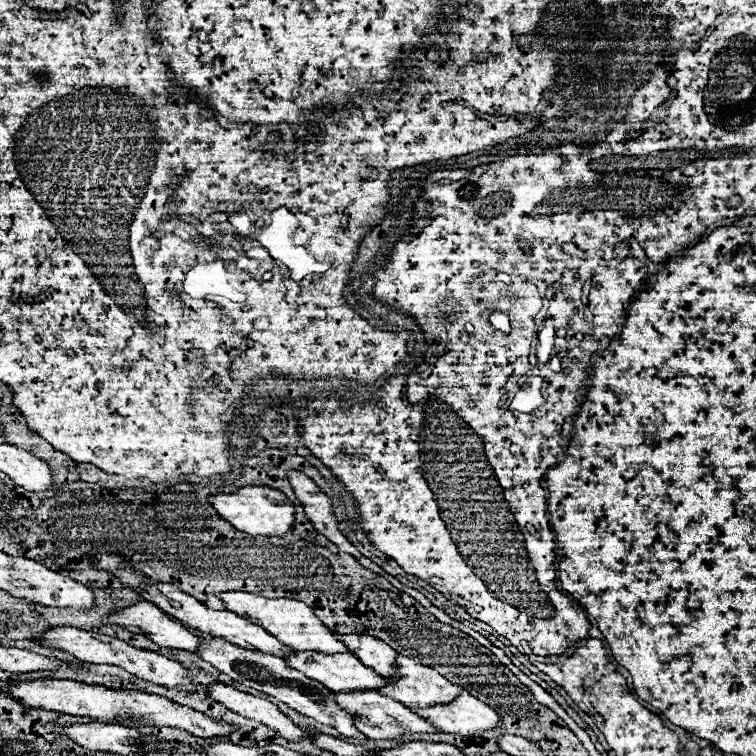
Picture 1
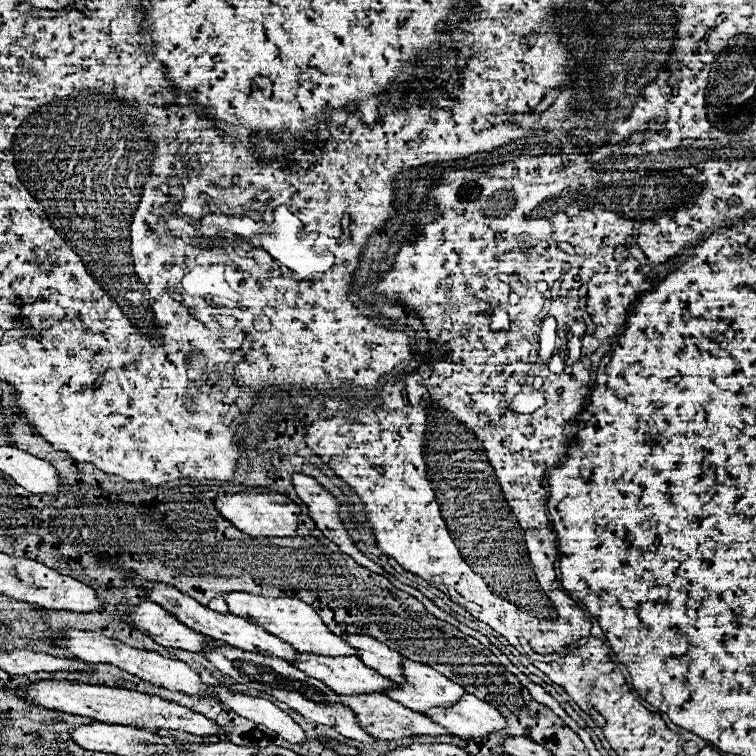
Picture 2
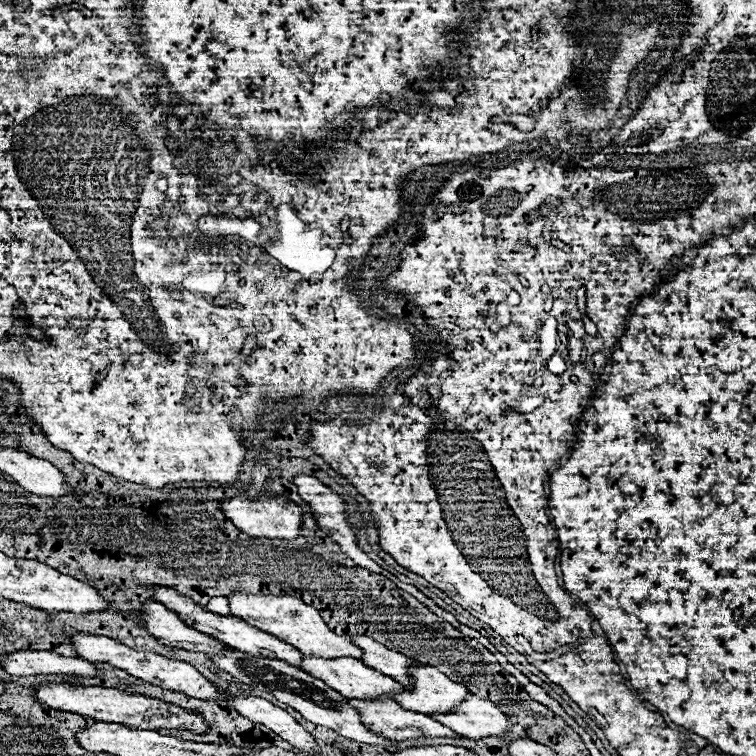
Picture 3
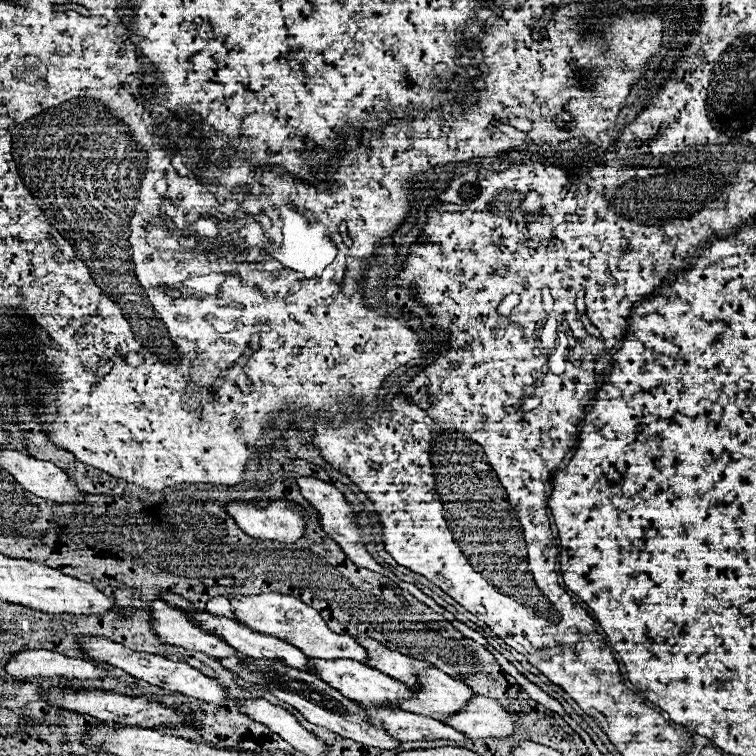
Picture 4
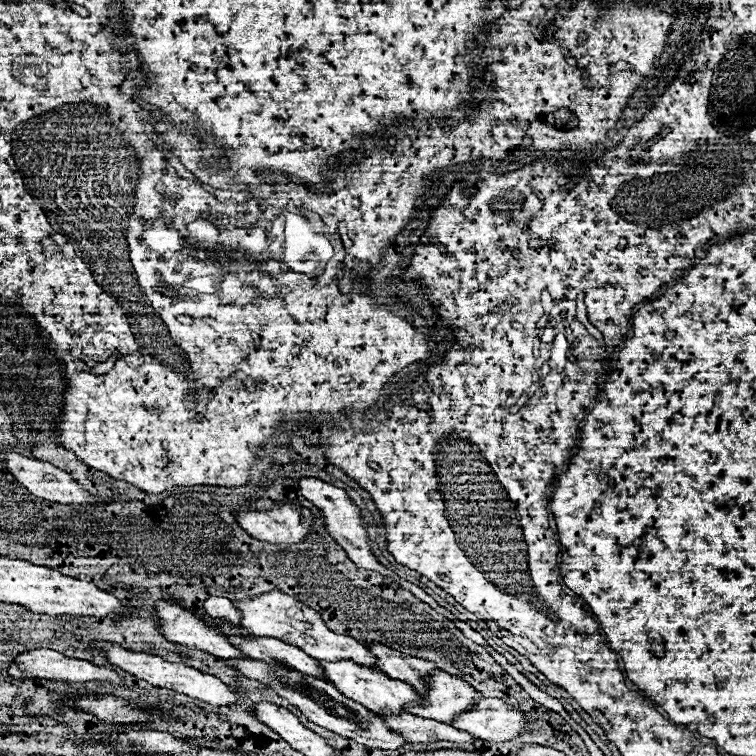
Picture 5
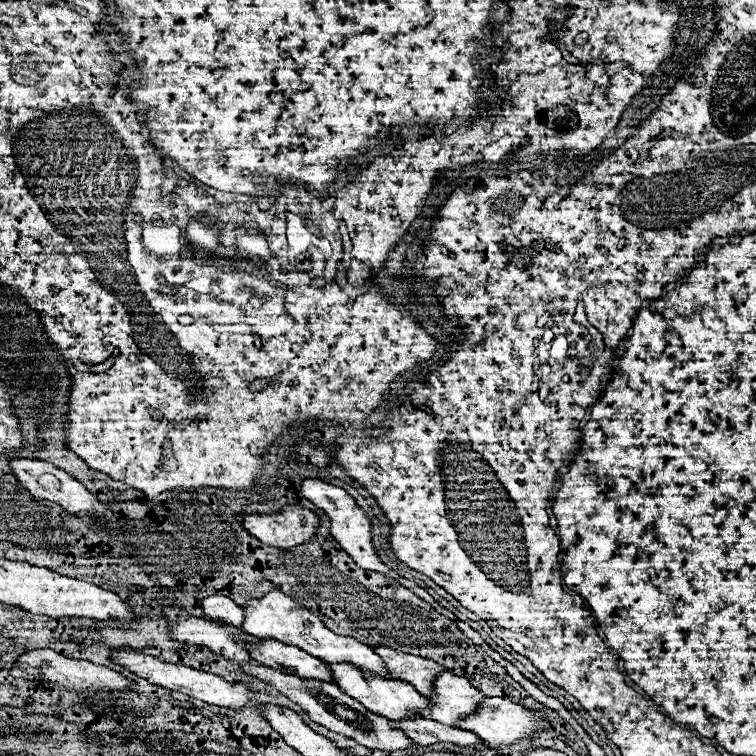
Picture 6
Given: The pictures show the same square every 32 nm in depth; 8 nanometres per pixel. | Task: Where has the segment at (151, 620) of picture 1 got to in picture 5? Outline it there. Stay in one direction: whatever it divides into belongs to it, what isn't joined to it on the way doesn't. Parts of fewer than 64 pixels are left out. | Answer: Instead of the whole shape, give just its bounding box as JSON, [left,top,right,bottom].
[156,600,248,658]

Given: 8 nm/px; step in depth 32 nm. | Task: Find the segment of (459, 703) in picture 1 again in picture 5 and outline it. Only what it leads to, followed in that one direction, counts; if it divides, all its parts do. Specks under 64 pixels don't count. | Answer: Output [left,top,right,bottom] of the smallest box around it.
[452,698,528,742]

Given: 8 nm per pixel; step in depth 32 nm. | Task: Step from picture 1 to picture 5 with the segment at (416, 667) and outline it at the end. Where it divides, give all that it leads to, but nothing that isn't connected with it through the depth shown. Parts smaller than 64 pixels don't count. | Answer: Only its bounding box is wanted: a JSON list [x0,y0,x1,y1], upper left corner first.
[408,670,482,724]

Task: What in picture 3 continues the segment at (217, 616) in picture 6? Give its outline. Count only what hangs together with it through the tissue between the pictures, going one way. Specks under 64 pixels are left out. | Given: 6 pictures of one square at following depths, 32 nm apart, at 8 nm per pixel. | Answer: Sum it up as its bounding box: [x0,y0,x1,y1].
[206,596,230,614]

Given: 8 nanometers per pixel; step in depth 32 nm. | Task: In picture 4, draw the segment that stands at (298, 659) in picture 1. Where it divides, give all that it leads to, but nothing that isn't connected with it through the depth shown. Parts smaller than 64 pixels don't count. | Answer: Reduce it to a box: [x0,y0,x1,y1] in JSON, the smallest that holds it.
[312,658,412,708]

